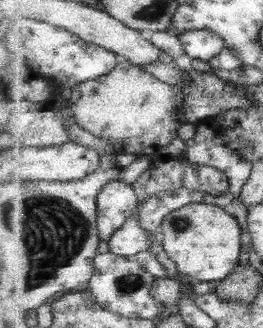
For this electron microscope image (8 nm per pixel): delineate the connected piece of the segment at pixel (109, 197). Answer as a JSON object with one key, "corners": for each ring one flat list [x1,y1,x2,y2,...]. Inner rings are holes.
{"corners":[[120,179,110,181,98,195,97,205,100,238,108,241,136,212,138,194,131,184]]}

